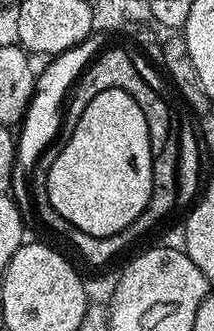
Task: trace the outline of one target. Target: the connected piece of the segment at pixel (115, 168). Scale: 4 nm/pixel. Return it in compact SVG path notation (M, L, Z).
M120 90L110 95L101 92L80 115L76 131L68 139L64 151L53 157L52 167L46 170L48 199L70 224L94 236L112 236L124 231L133 220L148 207L152 192L153 159L150 150L150 132L144 119L144 111L133 103L131 96L122 97Z

